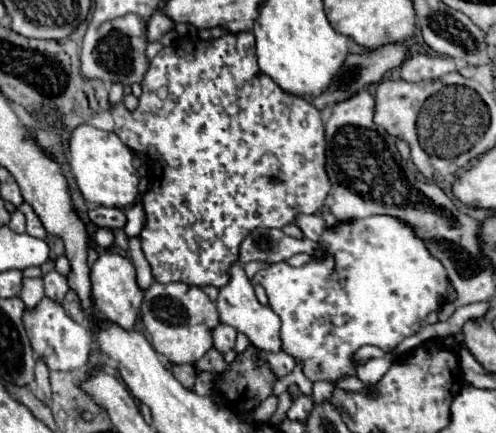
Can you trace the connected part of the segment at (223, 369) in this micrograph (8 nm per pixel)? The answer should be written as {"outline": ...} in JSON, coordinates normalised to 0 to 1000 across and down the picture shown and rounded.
{"outline":[[[508,794],[496,804],[496,818],[480,818],[480,827],[472,836],[456,836],[448,813],[440,813],[435,804],[423,804],[395,841],[395,859],[423,859],[431,864],[435,882],[431,882],[431,910],[448,919],[456,942],[472,942],[472,956],[488,961],[508,952],[512,942],[524,938],[524,928],[532,928],[544,910],[548,910],[548,891],[556,887],[556,864],[544,855],[540,836],[524,827],[524,808],[516,808]]]}

